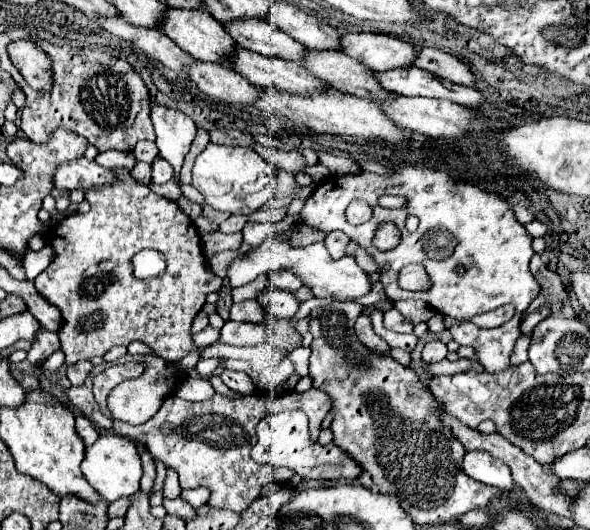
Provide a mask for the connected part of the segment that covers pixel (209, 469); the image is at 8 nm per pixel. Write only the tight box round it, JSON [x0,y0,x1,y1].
[113,386,331,512]

